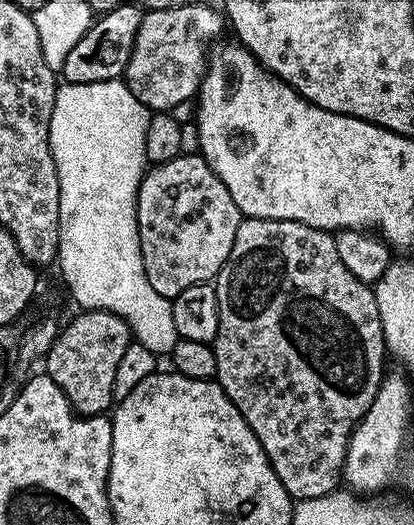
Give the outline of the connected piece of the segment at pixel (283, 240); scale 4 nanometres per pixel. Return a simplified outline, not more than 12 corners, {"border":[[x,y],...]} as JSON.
{"border":[[241,218],[215,382],[286,493],[342,483],[386,374],[329,232]]}

